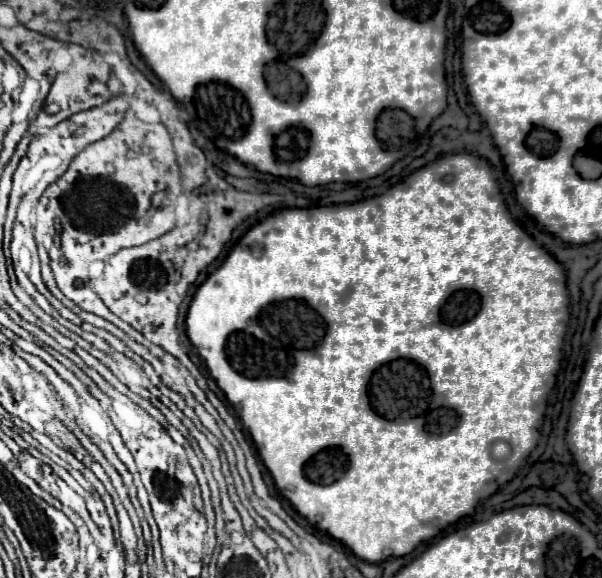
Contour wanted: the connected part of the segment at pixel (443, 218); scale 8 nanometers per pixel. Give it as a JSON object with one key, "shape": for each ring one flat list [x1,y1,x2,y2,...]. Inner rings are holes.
{"shape":[[448,154,439,157,434,162,416,170,412,176,407,176,400,182,391,186,386,192,364,200,356,204,334,204,334,206,314,206,314,208,286,208,274,216,268,216,264,222,256,224,240,242,238,246,228,254,226,262,208,276,208,280,198,288,186,316,186,332,190,342,196,346,198,354,204,358,212,378,218,382,218,386,224,390,228,402,234,408,240,408,240,418,242,424,248,428,254,444,258,446,260,458,270,470,276,486,280,492,294,504,294,508,310,520,310,524,318,526,320,530,326,530,330,536,336,540,344,542,356,556,360,556,366,562,382,562,386,558,398,558,404,554,410,554,420,542,434,538,440,534,448,524,454,524,462,516,468,516,474,512,476,504,488,496,492,496,500,486,510,482,516,476,516,470,520,462,536,448,538,436,540,436,540,426,546,410,546,398,550,390,556,384,556,372,560,368,560,352,562,352,562,342,564,334,568,328,568,288,566,288,566,274,562,264,546,250,534,242,532,236,528,236,516,220,510,216,500,188,488,170,490,164,478,164,484,162,484,158,474,156,474,154],[506,444,508,446,508,456,500,456,496,446]]}

